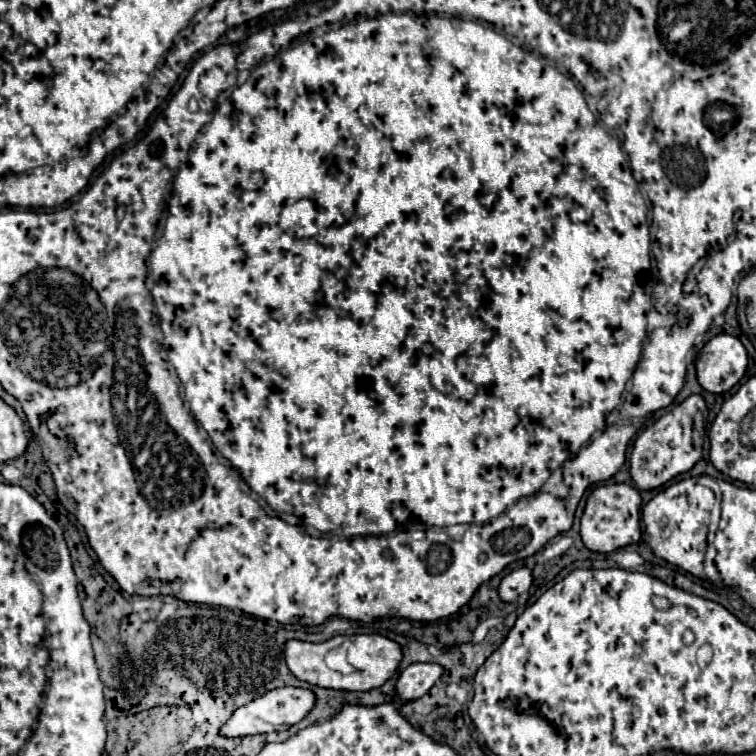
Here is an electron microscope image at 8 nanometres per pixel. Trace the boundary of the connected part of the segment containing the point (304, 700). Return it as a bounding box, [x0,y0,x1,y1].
[220,686,314,738]

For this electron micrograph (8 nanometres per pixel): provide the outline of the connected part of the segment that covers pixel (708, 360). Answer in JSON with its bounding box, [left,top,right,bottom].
[696,334,748,394]

